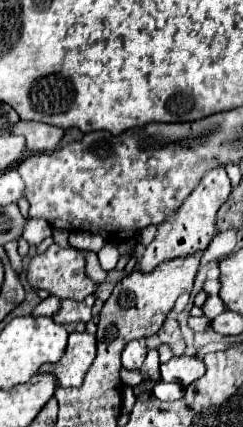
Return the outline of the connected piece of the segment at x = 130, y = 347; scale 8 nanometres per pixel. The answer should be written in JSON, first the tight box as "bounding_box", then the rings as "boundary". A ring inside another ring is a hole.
{"bounding_box":[121,339,147,369],"boundary":[[[137,339],[137,341],[131,341],[125,345],[123,349],[123,355],[121,355],[121,365],[125,369],[139,369],[145,361],[145,355],[147,355],[147,347],[145,347],[145,341],[143,339]]]}

